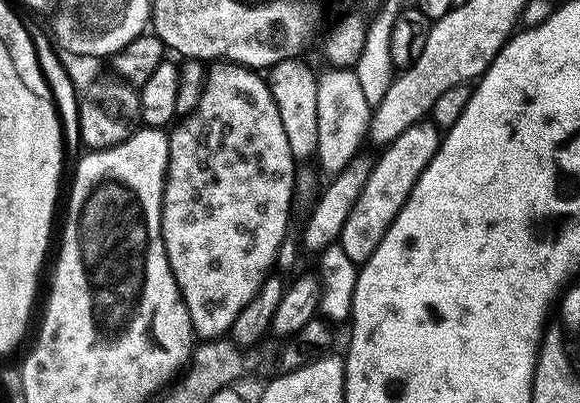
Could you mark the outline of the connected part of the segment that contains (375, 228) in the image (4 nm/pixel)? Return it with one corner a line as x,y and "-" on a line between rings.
418,123
407,127
403,135
399,135
391,144
380,150
381,158
372,162
367,183
363,183
363,195
359,195
359,203
351,207
351,215
347,215
347,223
343,223
340,247
347,258
356,263
364,263
371,259
375,247
383,239
387,227
399,215
403,203
407,203
409,193
415,187
419,175
431,163
441,147
442,134
432,123

